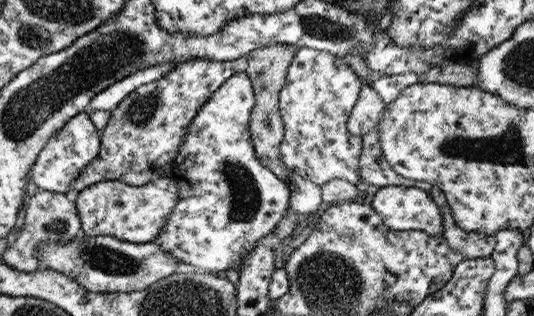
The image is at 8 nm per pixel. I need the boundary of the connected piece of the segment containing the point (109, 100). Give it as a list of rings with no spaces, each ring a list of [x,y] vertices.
[[[165,62],[164,64],[149,66],[147,69],[123,76],[123,79],[119,82],[98,92],[94,98],[91,98],[85,113],[91,114],[91,112],[95,112],[95,109],[112,111],[133,90],[139,88],[142,84],[159,80],[165,72],[171,72],[171,69],[175,69],[178,64],[178,62]]]

